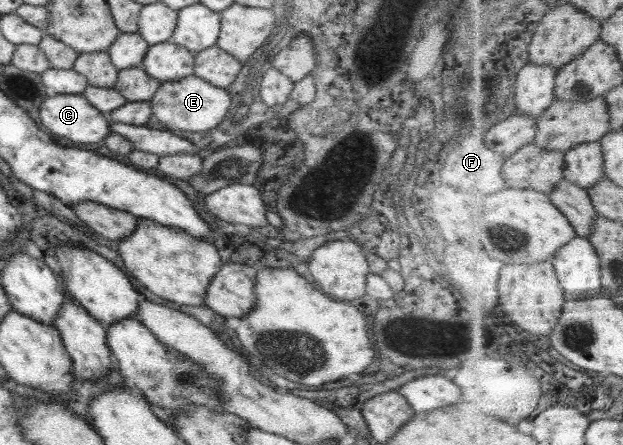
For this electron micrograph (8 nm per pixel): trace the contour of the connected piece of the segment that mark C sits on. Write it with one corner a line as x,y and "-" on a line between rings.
49,93
38,114
48,130
77,144
100,142
110,134
103,113
83,95

